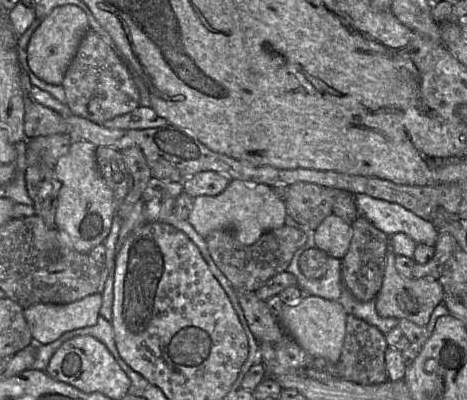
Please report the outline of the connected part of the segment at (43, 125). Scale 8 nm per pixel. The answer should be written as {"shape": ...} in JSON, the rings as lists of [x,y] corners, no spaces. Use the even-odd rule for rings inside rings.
{"shape":[[[23,70],[20,74],[25,117],[24,129],[26,138],[36,138],[53,134],[67,134],[68,123],[56,111],[39,104],[31,93],[32,84],[29,76]]]}

